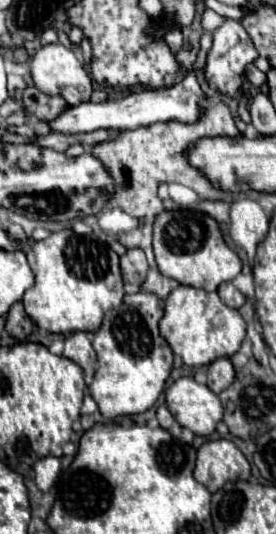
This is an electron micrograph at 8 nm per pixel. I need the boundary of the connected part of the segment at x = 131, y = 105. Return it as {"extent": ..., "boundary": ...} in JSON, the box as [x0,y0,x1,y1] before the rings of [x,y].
{"extent":[48,33,212,135],"boundary":[[[204,33],[200,41],[200,51],[190,75],[184,77],[184,81],[172,85],[170,89],[150,89],[142,93],[132,93],[120,99],[108,99],[104,103],[92,103],[84,101],[82,105],[68,107],[64,113],[60,113],[54,121],[48,121],[50,129],[56,133],[64,135],[76,135],[76,133],[90,133],[96,129],[136,129],[136,127],[146,127],[158,121],[180,121],[180,123],[192,123],[200,115],[200,105],[198,101],[204,97],[204,91],[200,89],[197,81],[197,72],[202,70],[206,63],[206,55],[212,45],[212,35]]]}

